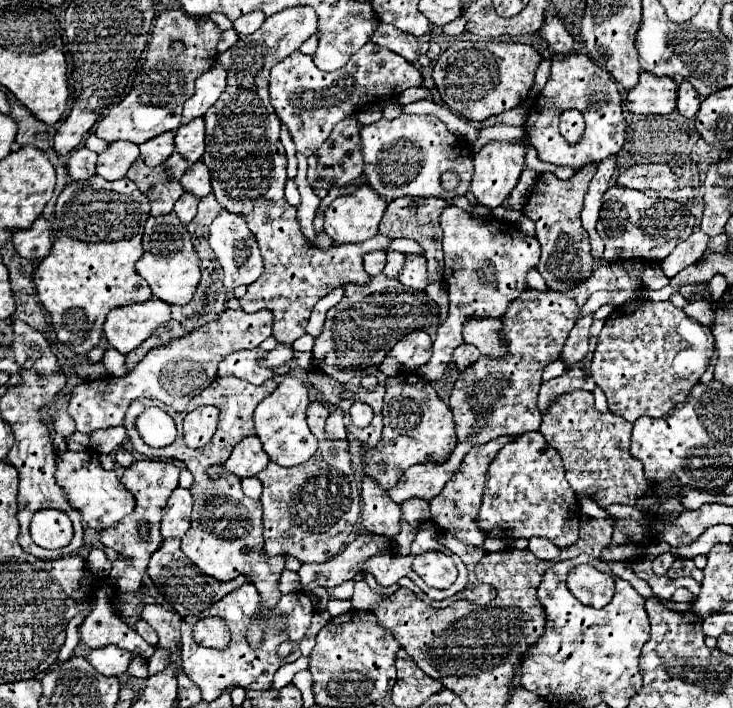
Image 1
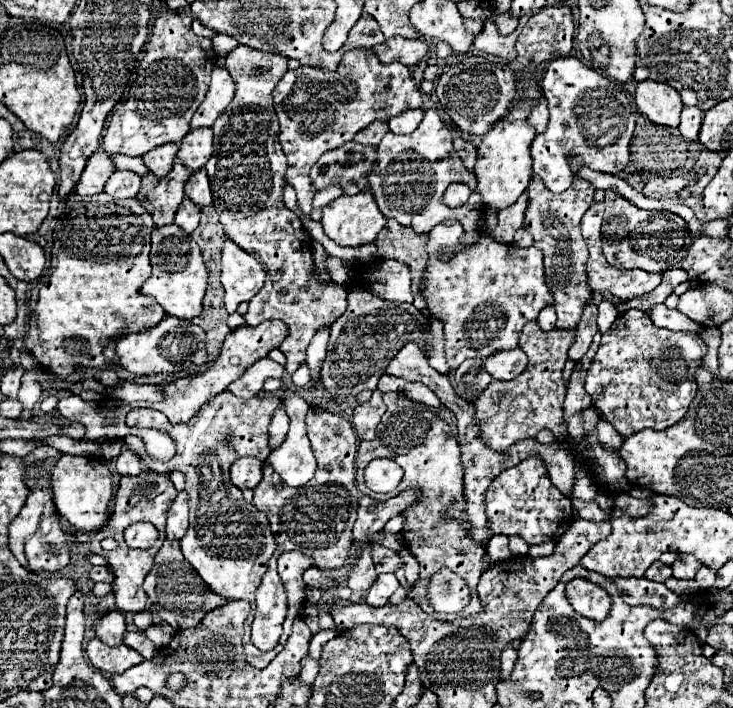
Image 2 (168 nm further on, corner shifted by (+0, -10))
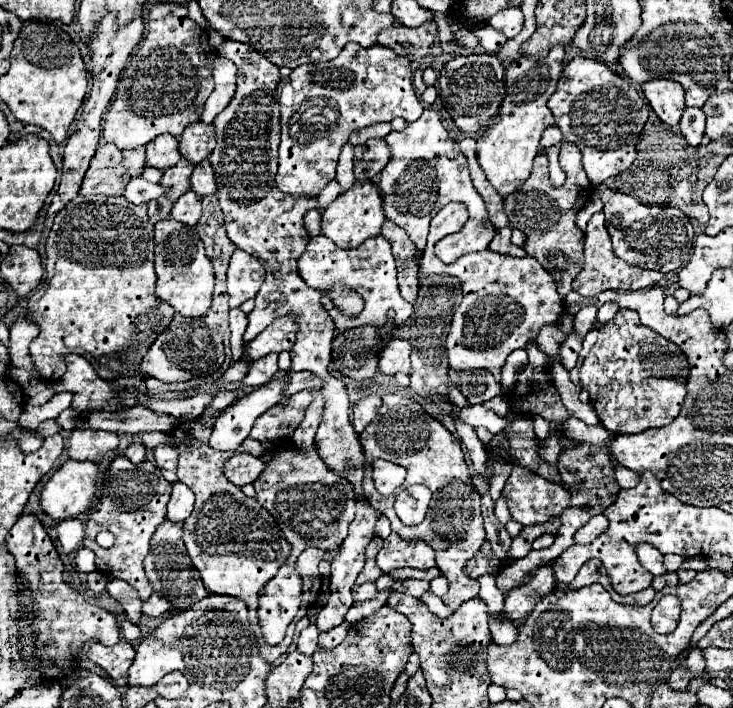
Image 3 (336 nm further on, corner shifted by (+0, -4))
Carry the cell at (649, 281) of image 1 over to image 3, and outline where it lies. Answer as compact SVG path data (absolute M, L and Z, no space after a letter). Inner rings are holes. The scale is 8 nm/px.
M597 212L591 216L587 230L585 230L585 264L583 270L573 280L573 290L585 296L593 296L601 290L643 290L651 288L661 280L661 272L657 270L643 270L637 266L629 266L623 260L619 260L611 250L611 240L605 230L605 216L603 212Z

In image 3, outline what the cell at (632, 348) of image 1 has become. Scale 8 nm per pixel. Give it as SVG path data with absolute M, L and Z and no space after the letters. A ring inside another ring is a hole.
M619 310L611 322L599 328L599 340L589 350L579 370L581 384L583 388L589 390L591 394L589 402L597 410L601 424L617 434L637 434L647 428L659 428L671 424L679 416L683 400L687 396L685 390L687 376L689 376L689 362L683 350L675 342L665 340L661 334L643 326L637 312L633 310Z

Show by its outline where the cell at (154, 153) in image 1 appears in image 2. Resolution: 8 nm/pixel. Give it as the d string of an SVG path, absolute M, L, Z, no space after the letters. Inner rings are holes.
M165 144L165 146L153 148L151 152L143 154L143 162L145 162L145 166L149 168L151 174L165 176L165 174L169 174L169 170L173 166L177 150L179 150L177 144Z

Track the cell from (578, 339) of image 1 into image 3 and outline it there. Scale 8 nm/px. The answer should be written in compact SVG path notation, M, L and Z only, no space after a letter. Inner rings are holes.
M587 306L587 308L581 308L577 314L575 314L575 334L585 338L585 334L593 328L595 324L595 314L597 314L597 308L595 306Z

